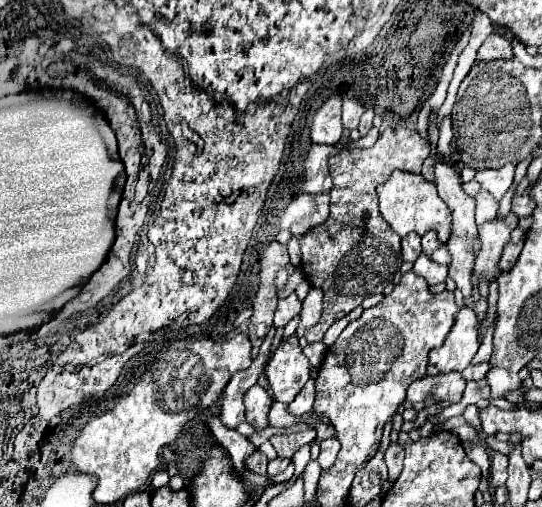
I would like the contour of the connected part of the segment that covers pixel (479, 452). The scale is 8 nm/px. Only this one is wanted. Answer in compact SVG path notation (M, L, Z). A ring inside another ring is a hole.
M473 445L465 447L467 457L473 461L482 471L482 476L488 476L490 469L490 456L485 447Z

